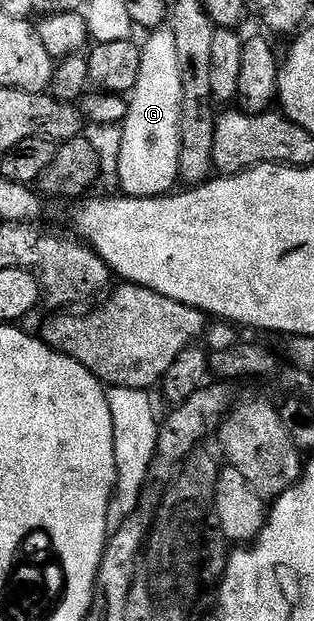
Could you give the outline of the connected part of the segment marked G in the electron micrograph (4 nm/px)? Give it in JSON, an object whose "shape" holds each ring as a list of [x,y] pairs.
{"shape":[[[156,28],[147,35],[148,39],[142,42],[140,52],[140,71],[138,72],[138,80],[135,88],[130,92],[127,99],[128,114],[122,123],[124,131],[120,134],[120,155],[116,158],[116,174],[120,177],[120,186],[125,195],[129,198],[159,198],[171,191],[175,182],[181,181],[180,169],[178,168],[178,152],[180,151],[180,113],[182,112],[182,72],[178,72],[178,47],[174,44],[174,36],[171,29]]]}

